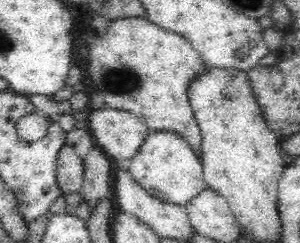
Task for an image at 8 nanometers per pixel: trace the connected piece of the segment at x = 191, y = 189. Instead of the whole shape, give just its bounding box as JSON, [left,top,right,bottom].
[128,131,207,205]

